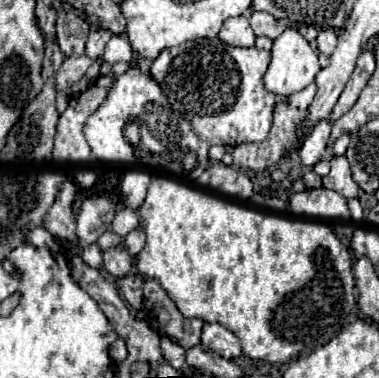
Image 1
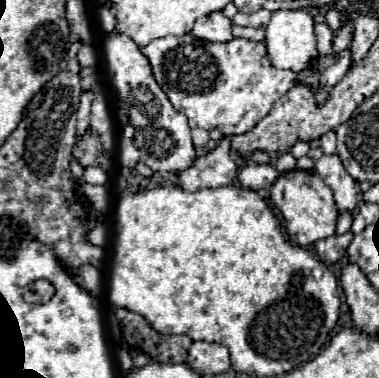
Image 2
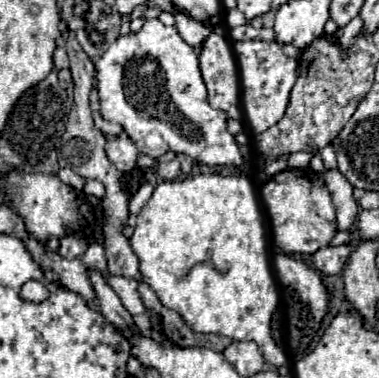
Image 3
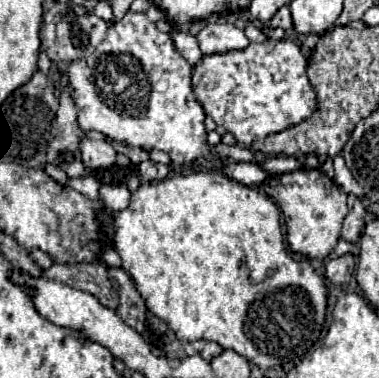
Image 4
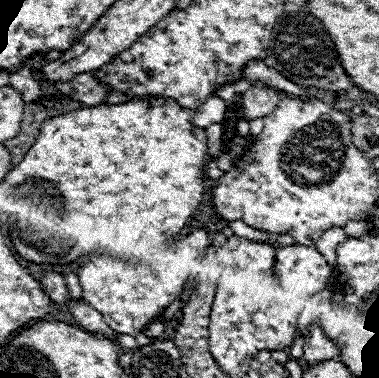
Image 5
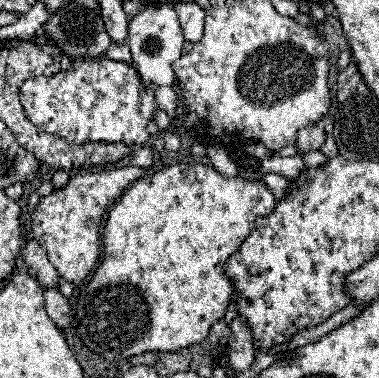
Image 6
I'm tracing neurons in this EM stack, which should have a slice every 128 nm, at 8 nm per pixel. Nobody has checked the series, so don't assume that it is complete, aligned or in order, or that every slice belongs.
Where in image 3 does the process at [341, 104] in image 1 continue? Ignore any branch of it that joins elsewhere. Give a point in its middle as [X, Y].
[378, 6]

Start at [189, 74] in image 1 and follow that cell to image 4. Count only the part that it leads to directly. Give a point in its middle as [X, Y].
[260, 91]

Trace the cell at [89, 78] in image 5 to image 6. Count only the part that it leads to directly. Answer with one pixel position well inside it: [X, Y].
[240, 346]

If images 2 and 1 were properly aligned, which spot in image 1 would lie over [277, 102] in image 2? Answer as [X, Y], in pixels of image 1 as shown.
[289, 120]

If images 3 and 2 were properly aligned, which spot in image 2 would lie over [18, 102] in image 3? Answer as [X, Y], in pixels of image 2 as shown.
[25, 102]

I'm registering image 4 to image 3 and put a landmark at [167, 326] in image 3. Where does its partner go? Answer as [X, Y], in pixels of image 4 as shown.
[152, 329]

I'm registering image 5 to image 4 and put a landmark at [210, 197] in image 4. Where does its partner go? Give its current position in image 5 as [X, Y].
[167, 203]

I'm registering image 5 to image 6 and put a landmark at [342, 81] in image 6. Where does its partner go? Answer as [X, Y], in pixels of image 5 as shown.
[339, 83]

